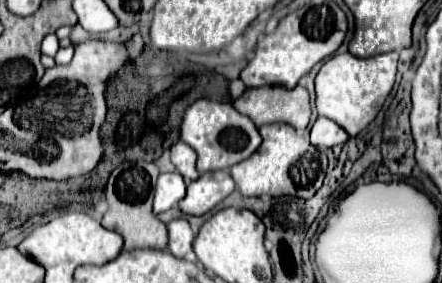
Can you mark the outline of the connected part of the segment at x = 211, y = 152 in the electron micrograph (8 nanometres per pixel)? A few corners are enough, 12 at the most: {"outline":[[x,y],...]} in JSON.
{"outline":[[201,98],[187,108],[181,140],[199,174],[227,170],[261,146],[251,118]]}

